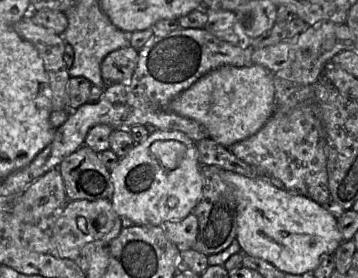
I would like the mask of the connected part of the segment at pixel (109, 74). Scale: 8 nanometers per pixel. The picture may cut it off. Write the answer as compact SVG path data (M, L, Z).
M123 47L109 53L101 63L101 75L106 86L128 83L136 69L139 51Z

